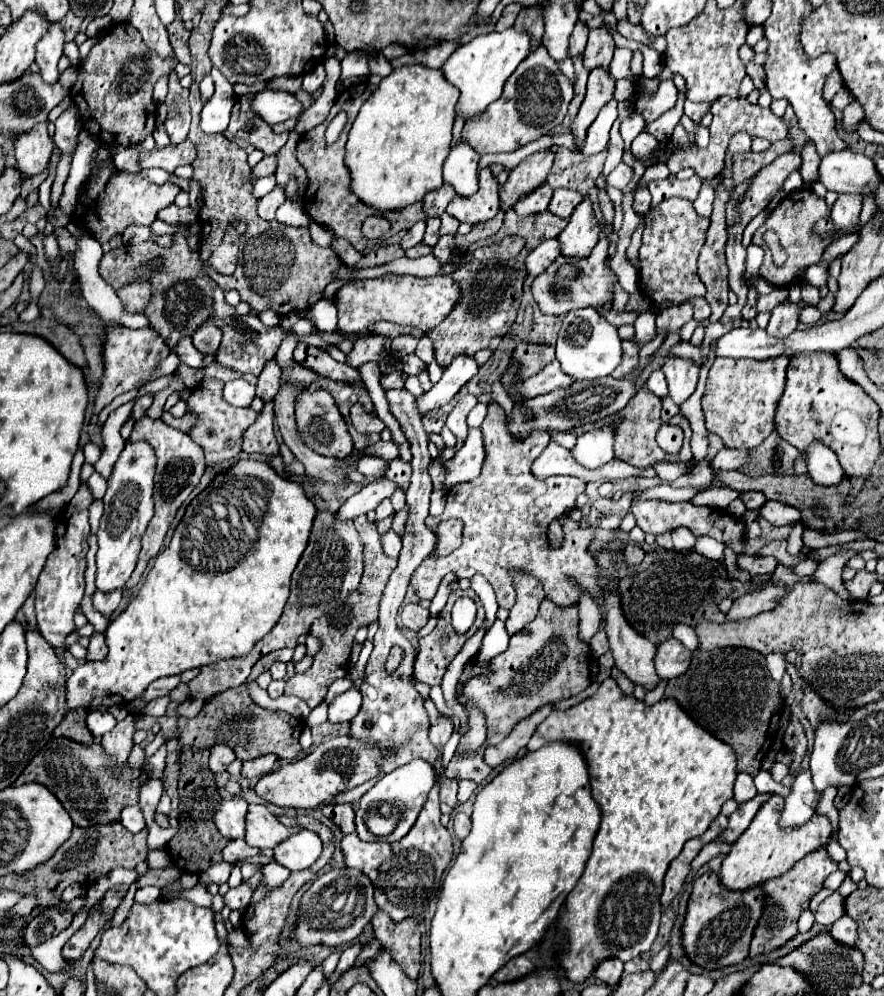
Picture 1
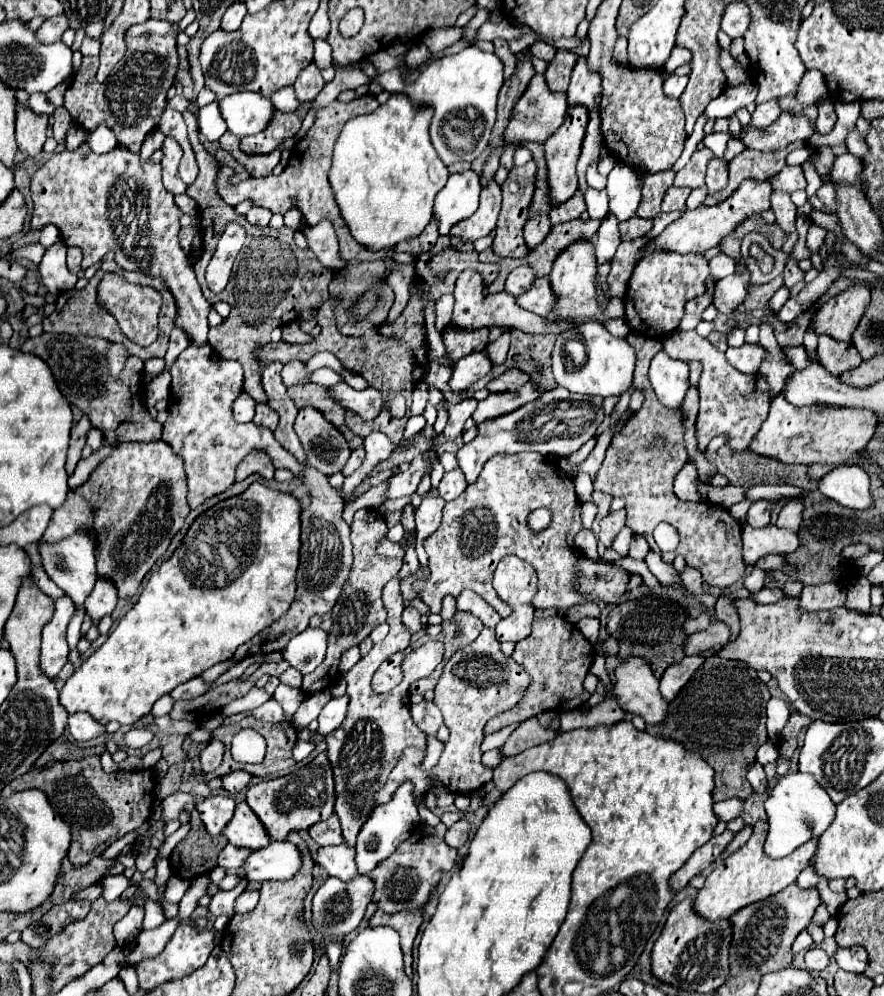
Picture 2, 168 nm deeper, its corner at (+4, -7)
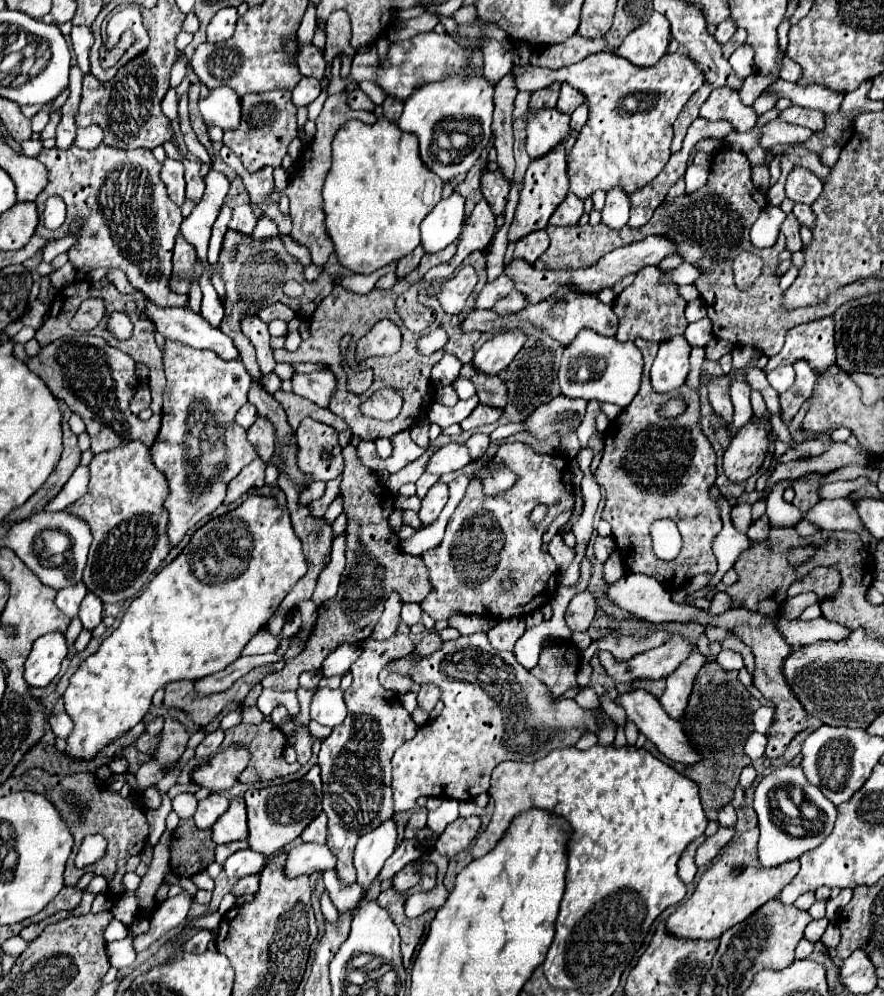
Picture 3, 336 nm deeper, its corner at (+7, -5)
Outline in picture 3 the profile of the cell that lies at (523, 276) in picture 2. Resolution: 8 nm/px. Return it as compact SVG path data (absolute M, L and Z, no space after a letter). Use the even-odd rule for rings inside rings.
M499 275L493 283L487 283L477 297L477 309L493 309L493 305L507 297L515 289L515 281L507 275Z

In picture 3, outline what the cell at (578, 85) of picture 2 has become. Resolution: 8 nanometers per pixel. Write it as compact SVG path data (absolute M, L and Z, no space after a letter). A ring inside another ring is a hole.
M561 85L561 95L559 95L559 101L557 101L559 111L573 113L581 103L585 103L585 95L581 91L577 91L571 85Z

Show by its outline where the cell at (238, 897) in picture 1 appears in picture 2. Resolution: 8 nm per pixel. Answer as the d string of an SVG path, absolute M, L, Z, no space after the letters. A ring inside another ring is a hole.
M258 887L246 889L246 891L236 899L236 913L248 913L248 911L252 911L252 909L258 905L258 899L260 899Z

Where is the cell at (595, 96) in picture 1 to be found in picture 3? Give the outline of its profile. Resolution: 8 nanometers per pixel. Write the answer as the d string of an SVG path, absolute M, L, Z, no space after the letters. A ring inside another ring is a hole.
M559 143L555 149L551 149L543 157L531 161L531 165L525 173L525 185L523 185L521 199L519 199L519 205L515 211L515 219L509 229L509 241L517 241L535 229L543 229L567 193L569 193L567 155L565 155L565 145Z

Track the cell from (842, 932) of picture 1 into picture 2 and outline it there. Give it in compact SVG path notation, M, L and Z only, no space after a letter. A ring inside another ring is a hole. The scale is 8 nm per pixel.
M838 949L836 963L848 973L864 973L868 967L868 953L864 949Z

